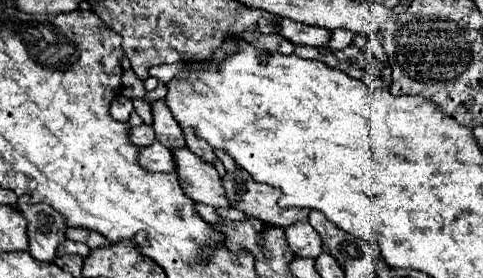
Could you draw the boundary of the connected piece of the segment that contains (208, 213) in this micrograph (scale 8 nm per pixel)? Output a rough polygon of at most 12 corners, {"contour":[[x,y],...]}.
{"contour":[[195,203],[198,213],[212,225],[222,218],[211,206]]}

